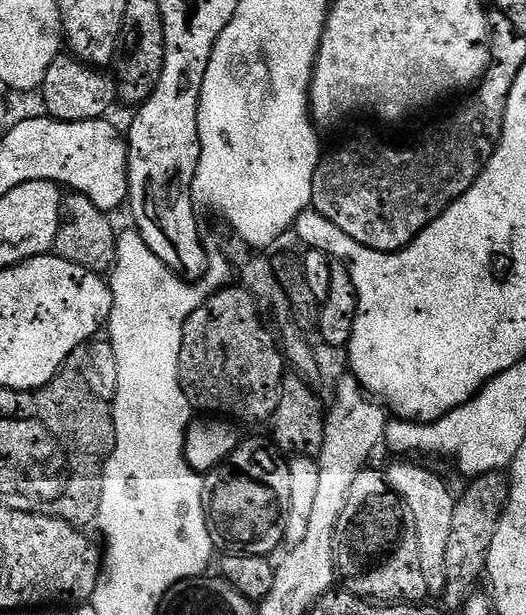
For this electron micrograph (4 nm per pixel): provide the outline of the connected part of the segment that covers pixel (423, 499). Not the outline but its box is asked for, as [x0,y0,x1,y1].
[385,462,456,598]

